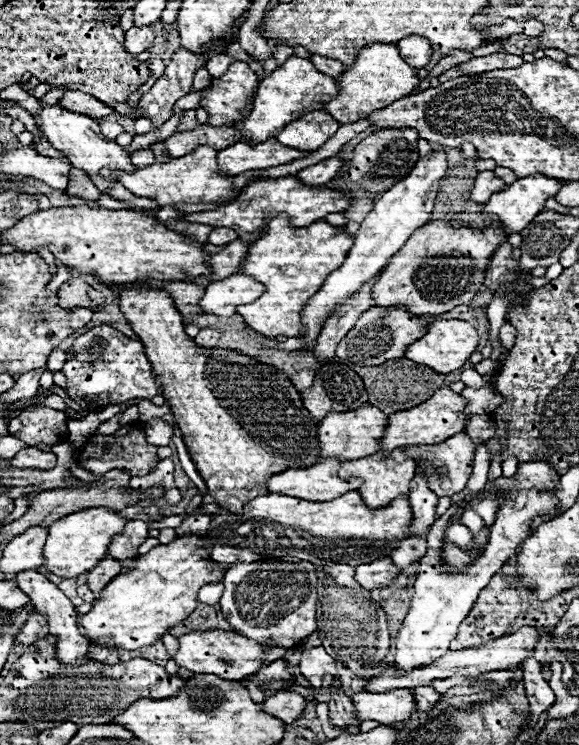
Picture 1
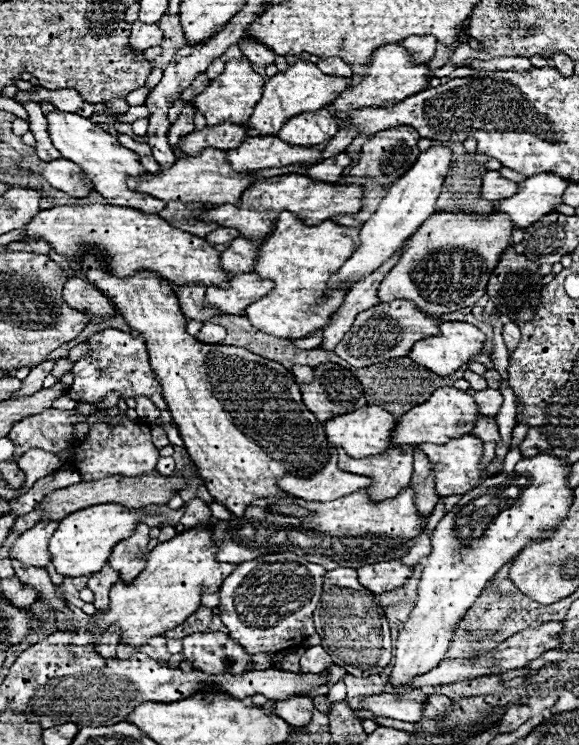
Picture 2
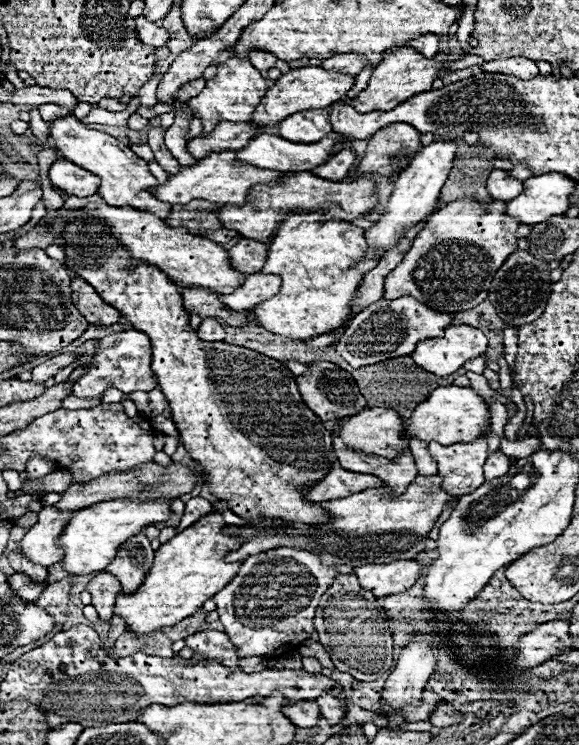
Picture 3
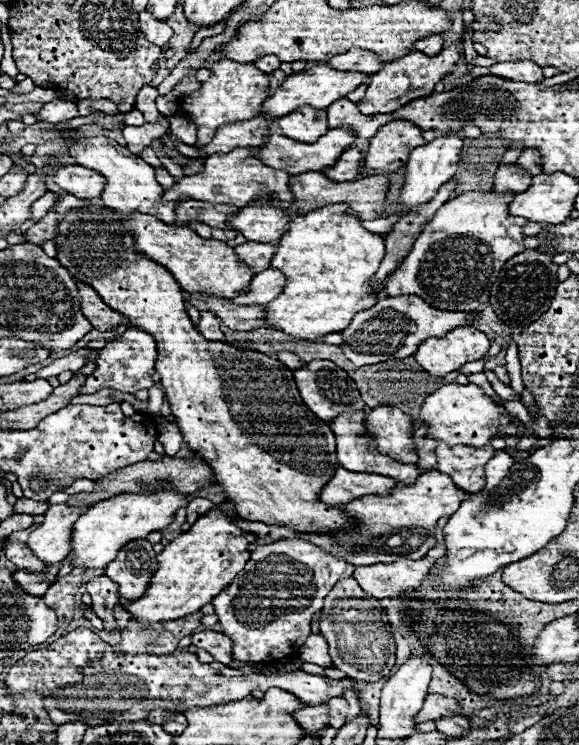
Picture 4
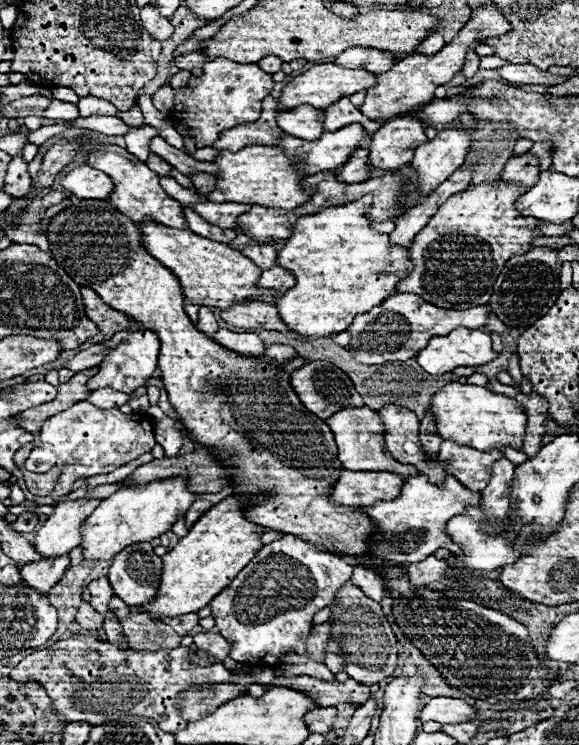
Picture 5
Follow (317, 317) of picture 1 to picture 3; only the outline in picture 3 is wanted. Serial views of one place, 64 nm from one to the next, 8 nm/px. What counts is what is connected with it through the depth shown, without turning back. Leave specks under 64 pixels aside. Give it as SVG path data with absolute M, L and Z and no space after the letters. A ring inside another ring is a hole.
M436 140L430 146L422 146L414 154L414 158L410 160L410 166L406 170L402 170L402 174L394 186L386 212L380 216L376 226L366 232L366 240L370 246L366 258L372 258L374 250L380 250L384 254L390 246L396 244L396 240L404 234L404 230L412 228L416 222L426 218L426 214L434 212L434 200L440 196L440 188L444 186L444 182L448 180L448 176L452 172L456 148L458 148L456 140Z

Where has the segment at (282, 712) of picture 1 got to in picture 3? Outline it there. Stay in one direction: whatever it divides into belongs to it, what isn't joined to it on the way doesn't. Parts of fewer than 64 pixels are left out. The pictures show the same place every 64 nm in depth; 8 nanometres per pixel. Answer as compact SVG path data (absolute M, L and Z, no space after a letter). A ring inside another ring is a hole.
M294 702L292 706L282 708L282 712L300 728L318 726L320 706L316 702Z

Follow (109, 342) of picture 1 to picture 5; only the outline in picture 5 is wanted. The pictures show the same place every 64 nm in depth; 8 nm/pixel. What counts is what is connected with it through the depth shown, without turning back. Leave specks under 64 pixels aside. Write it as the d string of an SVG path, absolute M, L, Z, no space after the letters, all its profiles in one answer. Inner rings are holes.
M138 330L126 340L122 340L112 354L106 356L106 360L100 364L100 372L90 378L88 388L98 390L98 388L114 388L124 394L132 394L138 386L144 386L148 378L152 378L156 366L158 366L158 354L160 354L160 338L152 330Z

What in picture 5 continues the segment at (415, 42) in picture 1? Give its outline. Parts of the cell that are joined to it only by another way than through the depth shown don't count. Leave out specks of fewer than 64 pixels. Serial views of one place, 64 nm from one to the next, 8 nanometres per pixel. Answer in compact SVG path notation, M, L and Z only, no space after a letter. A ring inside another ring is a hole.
M434 32L434 34L430 34L430 38L424 38L424 40L416 46L416 52L420 52L420 54L436 54L444 44L446 44L444 36L438 34L438 32Z

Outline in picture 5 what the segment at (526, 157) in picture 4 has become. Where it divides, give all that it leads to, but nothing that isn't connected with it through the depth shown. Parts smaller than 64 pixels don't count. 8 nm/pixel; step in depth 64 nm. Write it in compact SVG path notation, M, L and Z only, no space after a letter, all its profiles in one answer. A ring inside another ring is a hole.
M536 142L532 148L530 148L530 154L534 154L534 156L538 156L540 158L540 170L546 170L548 166L550 166L550 162L552 162L552 146L550 144L546 144L546 142Z

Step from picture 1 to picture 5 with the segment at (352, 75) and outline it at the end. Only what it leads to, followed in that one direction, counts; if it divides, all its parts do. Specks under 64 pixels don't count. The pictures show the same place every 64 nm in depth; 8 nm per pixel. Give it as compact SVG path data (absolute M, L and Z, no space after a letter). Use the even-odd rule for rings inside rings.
M492 2L482 4L482 8L472 10L470 20L464 24L464 28L458 32L458 36L446 44L438 54L426 56L426 54L410 54L402 58L398 64L394 64L388 72L378 74L378 84L366 90L366 100L360 106L362 114L370 120L374 118L398 118L410 114L410 110L418 110L418 106L426 106L426 102L434 100L434 90L438 86L444 86L450 82L464 66L466 54L470 50L476 50L476 46L484 44L488 38L508 34L512 30L510 22L506 22L504 14L492 6Z

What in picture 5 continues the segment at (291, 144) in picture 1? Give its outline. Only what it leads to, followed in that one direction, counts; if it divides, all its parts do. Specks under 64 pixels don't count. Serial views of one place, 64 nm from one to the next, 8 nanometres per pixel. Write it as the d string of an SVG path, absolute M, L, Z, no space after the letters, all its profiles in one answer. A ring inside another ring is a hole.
M298 106L294 110L286 110L286 114L278 114L276 122L288 136L316 140L324 132L324 110L316 110L312 106Z

